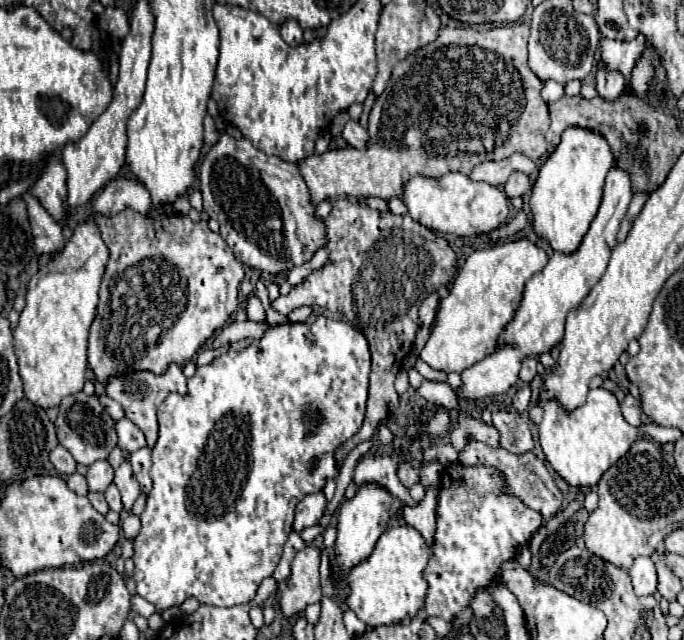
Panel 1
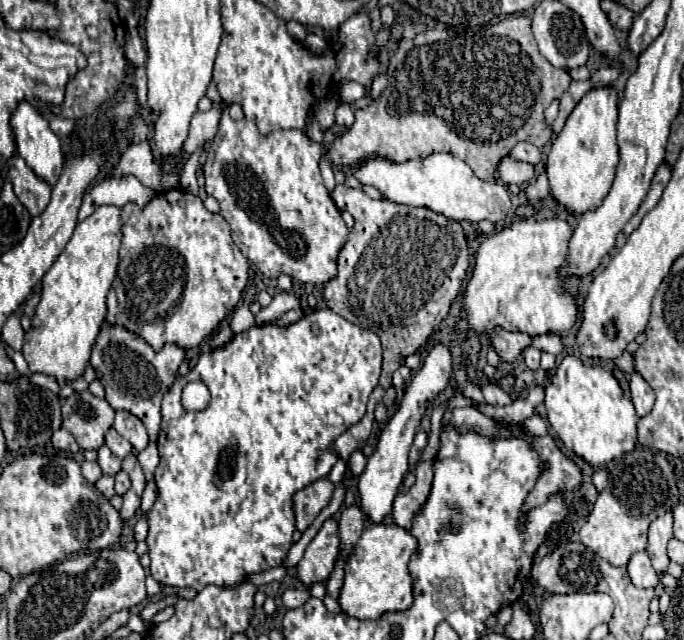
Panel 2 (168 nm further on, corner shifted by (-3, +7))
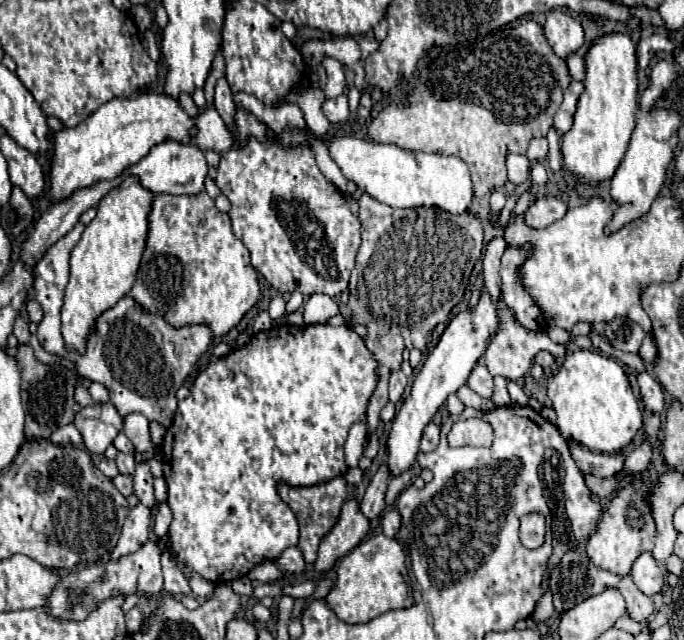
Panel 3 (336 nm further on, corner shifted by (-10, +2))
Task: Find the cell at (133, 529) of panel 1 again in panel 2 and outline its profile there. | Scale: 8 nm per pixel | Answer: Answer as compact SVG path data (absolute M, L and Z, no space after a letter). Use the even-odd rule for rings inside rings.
M148 482L146 488L144 488L144 494L142 494L142 506L140 506L140 512L146 514L146 512L152 508L154 500L156 500L156 486L154 486L154 482Z

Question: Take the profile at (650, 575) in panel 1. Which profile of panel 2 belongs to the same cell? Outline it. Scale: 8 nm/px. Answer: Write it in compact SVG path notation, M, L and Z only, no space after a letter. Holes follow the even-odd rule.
M644 550L636 552L630 558L628 572L630 572L632 584L638 586L638 588L654 588L660 582L660 576L652 568L652 562L650 562L650 558L648 558L648 554Z

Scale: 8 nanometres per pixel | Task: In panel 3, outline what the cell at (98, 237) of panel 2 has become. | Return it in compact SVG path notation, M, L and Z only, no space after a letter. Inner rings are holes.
M129 175L123 183L111 189L97 207L97 217L85 227L79 243L71 251L71 275L65 289L65 303L61 309L61 333L69 349L83 353L85 339L93 321L125 297L135 283L139 261L147 243L149 213L153 193L139 185L139 179Z

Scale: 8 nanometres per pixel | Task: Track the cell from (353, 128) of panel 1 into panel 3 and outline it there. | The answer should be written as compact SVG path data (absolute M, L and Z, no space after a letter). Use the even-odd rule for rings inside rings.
M339 95L335 99L325 99L323 113L329 119L329 123L343 123L349 121L349 107L347 107L347 95Z

